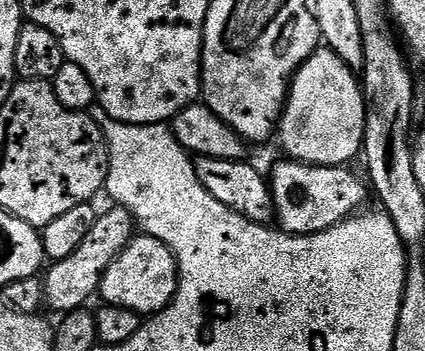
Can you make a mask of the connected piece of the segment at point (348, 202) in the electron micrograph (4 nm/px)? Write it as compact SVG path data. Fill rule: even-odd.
M280 158L272 168L272 176L270 172L272 201L276 207L275 223L292 236L309 236L330 230L348 217L357 215L365 207L366 184L352 170L348 166L323 168L317 164L303 164L300 160Z

